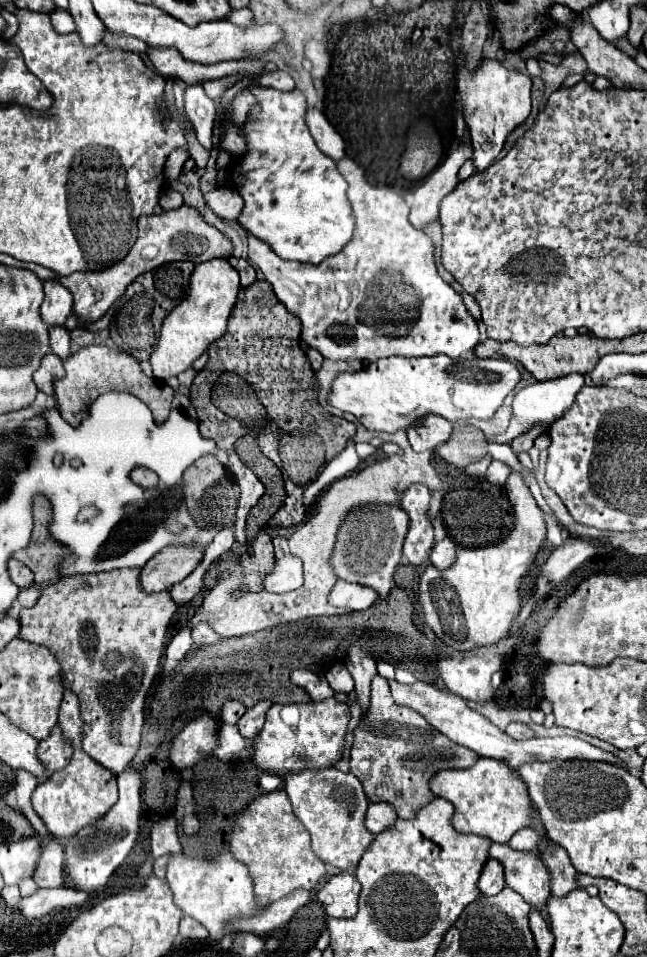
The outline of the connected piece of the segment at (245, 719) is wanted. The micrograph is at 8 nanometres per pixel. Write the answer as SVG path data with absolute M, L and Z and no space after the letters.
M259 700L259 702L255 704L255 708L249 708L249 710L239 718L237 728L239 728L239 732L241 732L243 738L251 740L251 738L257 736L257 732L261 730L261 726L263 726L263 722L265 722L265 712L267 712L269 708L271 708L271 702L269 702L269 700Z

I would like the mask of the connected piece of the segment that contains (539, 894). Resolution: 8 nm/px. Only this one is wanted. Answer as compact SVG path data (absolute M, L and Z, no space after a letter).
M491 842L489 858L501 862L507 886L521 894L533 910L541 912L551 896L551 872L545 862L535 854L515 852L507 844L497 842Z

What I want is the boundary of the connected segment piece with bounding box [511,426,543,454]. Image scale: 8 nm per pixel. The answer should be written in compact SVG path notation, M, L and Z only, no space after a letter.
M537 426L537 428L533 428L531 432L527 432L527 434L519 436L519 438L515 438L515 440L511 442L513 452L515 452L515 454L519 454L519 452L527 452L527 450L533 446L533 440L537 438L537 434L541 434L541 432L543 432L543 426Z

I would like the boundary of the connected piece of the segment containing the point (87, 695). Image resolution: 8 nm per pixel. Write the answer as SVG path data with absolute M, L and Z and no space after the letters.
M119 568L61 578L43 590L33 608L23 608L19 614L21 628L17 638L45 646L59 660L63 688L75 692L81 702L81 716L85 720L83 750L113 774L129 766L139 750L145 696L159 672L167 630L177 608L169 592L143 594L139 588L139 572L137 568Z

